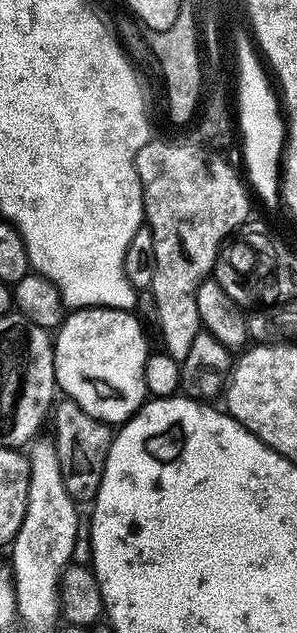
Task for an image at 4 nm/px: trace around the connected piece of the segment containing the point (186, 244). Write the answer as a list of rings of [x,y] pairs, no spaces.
[[[154,137],[144,144],[140,153],[136,153],[134,162],[136,173],[142,182],[144,223],[149,227],[152,241],[156,245],[155,276],[150,290],[154,299],[156,323],[160,325],[165,354],[178,362],[182,362],[188,355],[192,342],[202,329],[196,306],[196,293],[203,281],[211,276],[218,252],[235,234],[233,231],[250,215],[251,196],[239,168],[237,167],[237,171],[228,160],[221,159],[222,155],[217,150],[194,143],[165,143],[164,140]]]

